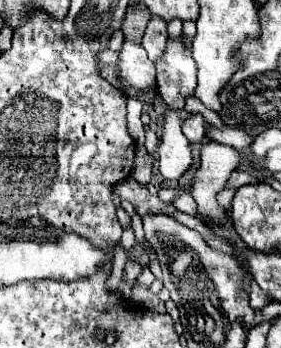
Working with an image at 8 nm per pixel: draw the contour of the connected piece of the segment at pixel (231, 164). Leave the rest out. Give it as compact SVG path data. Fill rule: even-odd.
M206 126L206 138L208 138L208 140L202 144L202 150L200 150L200 166L196 168L194 178L192 178L192 182L190 182L190 194L192 194L192 198L196 200L196 214L198 214L198 218L208 220L206 226L208 226L218 238L222 238L222 240L226 240L230 246L234 246L236 240L238 240L238 234L232 230L234 226L232 226L232 220L228 218L228 216L230 216L228 210L224 210L224 208L216 202L216 196L218 196L218 192L224 190L224 184L228 182L230 174L240 166L240 154L238 154L236 148L212 140L212 138L208 136L208 130L210 130L210 126Z

